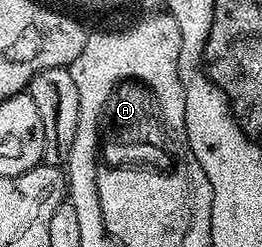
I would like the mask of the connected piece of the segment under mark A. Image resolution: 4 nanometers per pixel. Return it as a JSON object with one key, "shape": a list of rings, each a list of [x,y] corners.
{"shape":[[[135,76],[125,78],[113,84],[97,108],[93,174],[101,180],[111,172],[181,172],[175,166],[189,166],[195,159],[185,124],[175,124],[175,112],[163,112],[167,108],[161,108],[161,98],[151,84],[133,82]]]}

